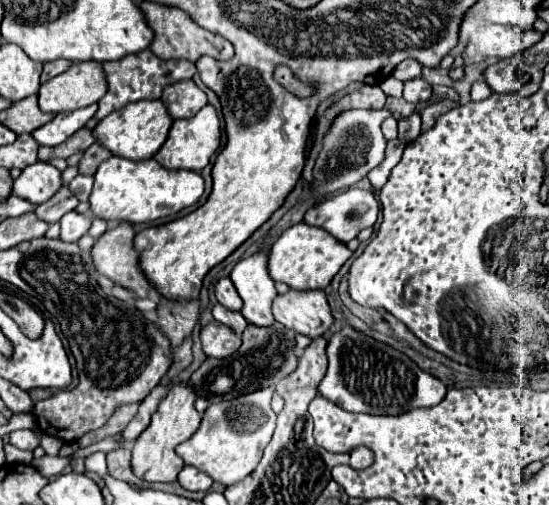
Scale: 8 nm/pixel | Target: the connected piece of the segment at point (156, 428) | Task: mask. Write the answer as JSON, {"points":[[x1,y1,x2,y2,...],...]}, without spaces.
{"points":[[188,383,170,387,168,395,158,405,158,411,152,415,150,425,134,441,130,465,132,465,132,471,138,479,148,481,148,483,176,481,176,475,184,467,184,461,176,455,174,449,182,441,190,439,194,435,194,431,200,427,200,413,194,409,194,401,196,401,196,393,190,389]]}

